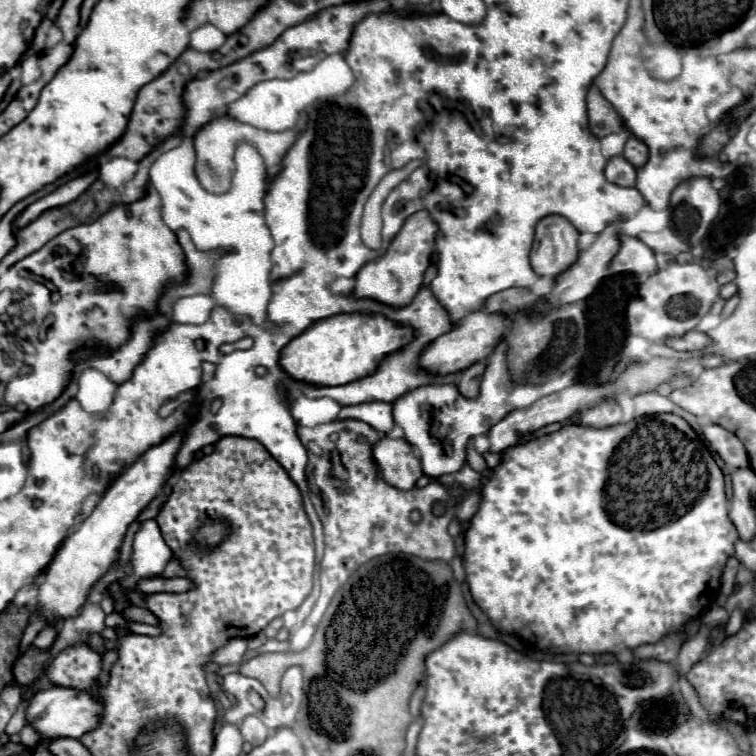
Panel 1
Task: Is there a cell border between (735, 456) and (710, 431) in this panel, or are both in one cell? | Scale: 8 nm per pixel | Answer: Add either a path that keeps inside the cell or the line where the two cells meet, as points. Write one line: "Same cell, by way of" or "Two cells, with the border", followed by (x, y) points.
Same cell, by way of (723, 448)

